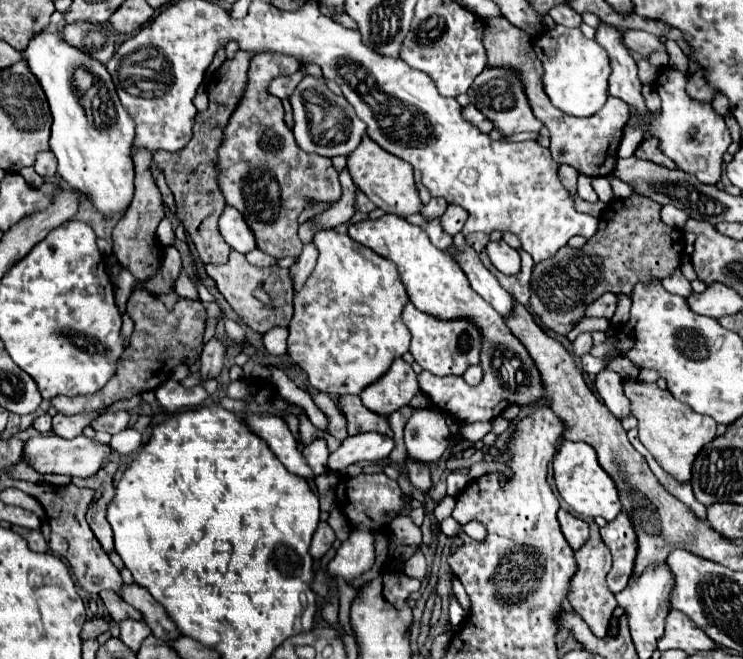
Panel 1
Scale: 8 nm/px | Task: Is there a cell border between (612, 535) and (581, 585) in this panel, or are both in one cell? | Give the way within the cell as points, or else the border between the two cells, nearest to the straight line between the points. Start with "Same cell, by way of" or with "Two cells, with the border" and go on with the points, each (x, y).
Two cells, with the border (600, 528), (601, 537), (612, 555), (612, 569), (607, 575), (606, 582), (609, 589), (615, 594)

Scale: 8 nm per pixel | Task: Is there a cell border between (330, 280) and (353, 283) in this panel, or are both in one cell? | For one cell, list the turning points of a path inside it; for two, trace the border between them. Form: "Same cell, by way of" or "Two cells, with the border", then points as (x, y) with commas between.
Same cell, by way of (340, 279)

